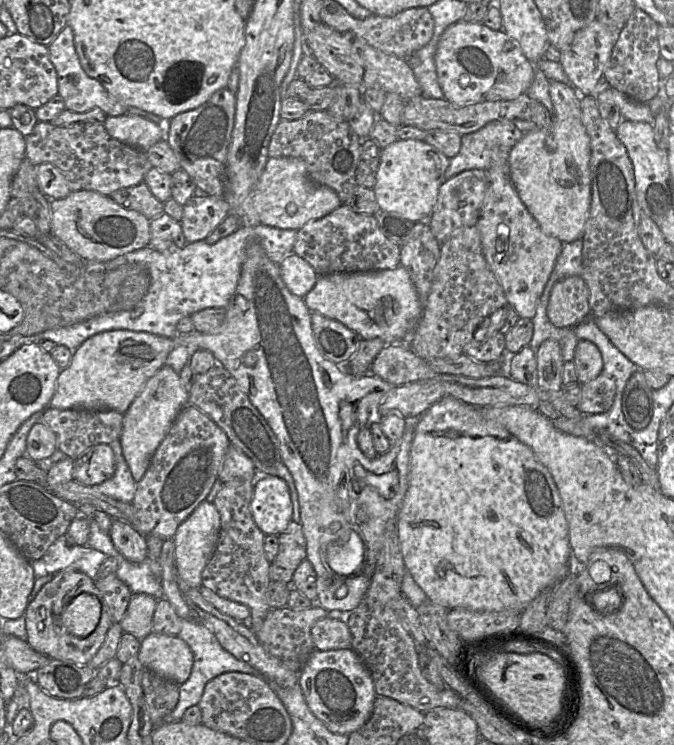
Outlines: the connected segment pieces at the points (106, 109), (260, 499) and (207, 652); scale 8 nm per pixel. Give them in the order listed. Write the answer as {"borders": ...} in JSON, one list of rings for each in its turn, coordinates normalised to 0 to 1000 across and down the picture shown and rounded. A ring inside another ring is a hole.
{"borders":[[[[102,34],[92,39],[71,64],[74,81],[86,101],[86,126],[93,132],[98,146],[123,152],[147,145],[159,156],[178,156],[188,152],[188,144],[166,129],[145,107],[134,105],[123,94],[110,60],[110,44]]],[[[409,638],[380,640],[371,686],[378,703],[393,719],[412,719],[435,699],[426,648]]],[[[272,831],[267,848],[263,854],[280,866],[286,877],[288,889],[280,910],[266,919],[266,940],[261,949],[242,964],[239,973],[269,969],[273,956],[280,949],[294,946],[306,918],[329,903],[355,902],[378,909],[389,909],[378,897],[365,889],[353,886],[343,877],[335,874],[320,854],[304,839],[289,831]]]]}

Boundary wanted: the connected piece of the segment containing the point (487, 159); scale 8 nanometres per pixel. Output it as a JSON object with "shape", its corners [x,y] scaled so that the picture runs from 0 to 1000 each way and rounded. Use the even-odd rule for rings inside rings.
{"shape":[[[733,161],[706,177],[684,183],[682,203],[668,213],[659,240],[690,228],[724,228],[730,216],[730,201],[740,199],[757,205],[774,183],[776,179],[757,161]]]}

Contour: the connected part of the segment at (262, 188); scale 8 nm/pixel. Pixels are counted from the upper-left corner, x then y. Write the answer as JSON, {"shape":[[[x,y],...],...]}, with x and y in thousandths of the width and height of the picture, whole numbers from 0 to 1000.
{"shape":[[[399,211],[372,259],[372,268],[386,301],[439,310],[507,275],[499,258],[487,250],[466,246],[457,235],[453,216],[436,211]]]}

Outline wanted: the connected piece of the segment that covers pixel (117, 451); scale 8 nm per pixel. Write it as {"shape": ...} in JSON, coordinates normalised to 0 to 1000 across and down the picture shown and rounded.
{"shape":[[[178,591],[163,596],[171,613],[171,631],[168,638],[144,651],[144,656],[154,664],[185,675],[196,675],[203,648],[182,612]]]}

